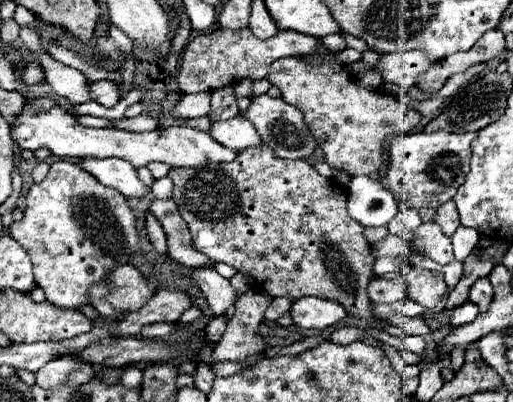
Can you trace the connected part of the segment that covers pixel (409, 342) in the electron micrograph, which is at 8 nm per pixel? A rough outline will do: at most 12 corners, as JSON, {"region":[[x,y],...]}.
{"region":[[405,334],[405,351],[417,355],[426,353],[422,336]]}

